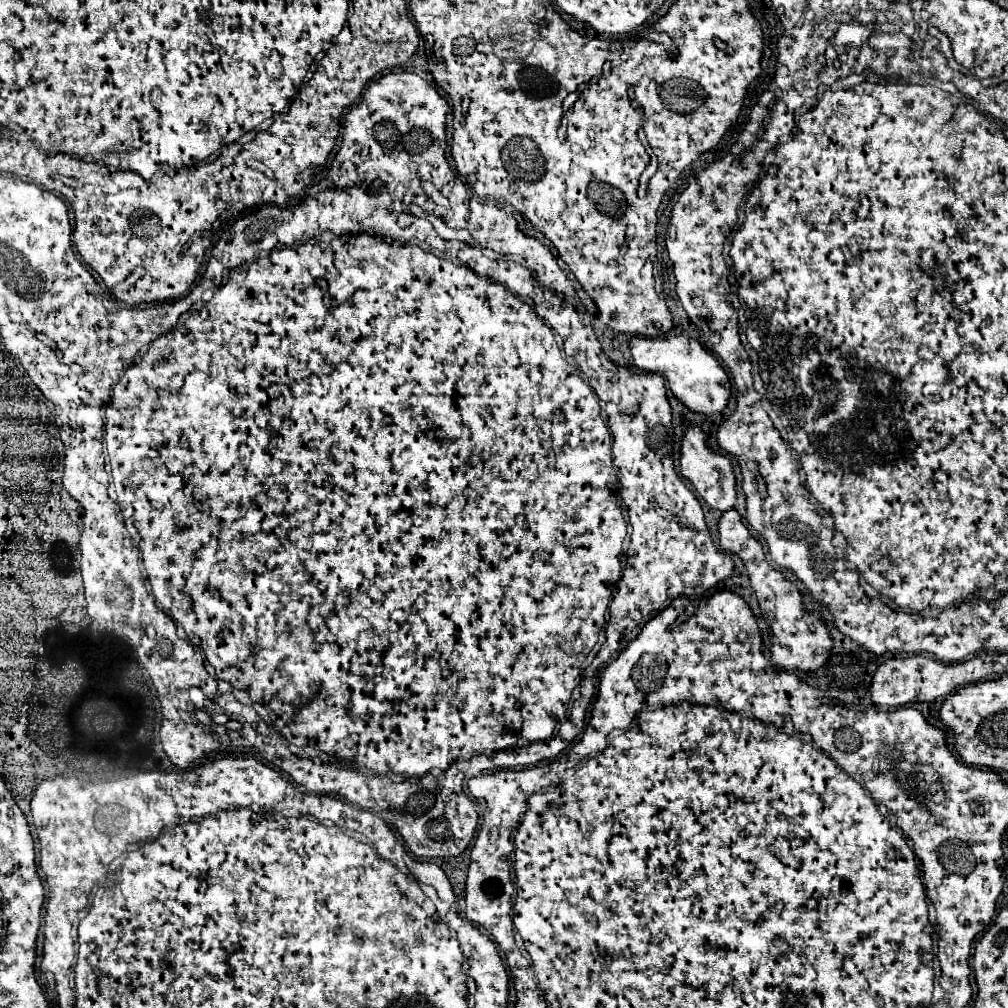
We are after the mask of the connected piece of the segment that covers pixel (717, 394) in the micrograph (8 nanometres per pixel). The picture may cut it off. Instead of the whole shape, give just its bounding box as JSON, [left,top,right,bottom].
[630,335,730,415]

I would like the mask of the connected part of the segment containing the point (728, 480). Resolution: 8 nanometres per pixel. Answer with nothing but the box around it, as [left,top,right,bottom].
[680,427,736,511]

